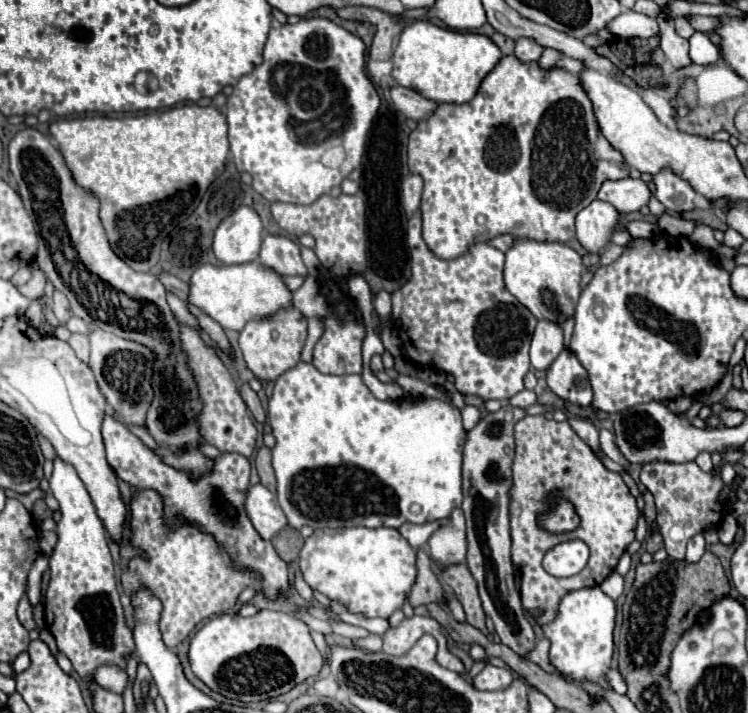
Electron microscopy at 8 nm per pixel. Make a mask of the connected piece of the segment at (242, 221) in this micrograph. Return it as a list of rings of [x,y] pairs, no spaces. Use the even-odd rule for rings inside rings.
[[[240,207],[234,213],[230,213],[216,229],[214,233],[214,255],[220,263],[224,265],[240,265],[240,263],[250,263],[258,259],[260,253],[260,243],[262,243],[262,223],[258,213],[252,207]]]

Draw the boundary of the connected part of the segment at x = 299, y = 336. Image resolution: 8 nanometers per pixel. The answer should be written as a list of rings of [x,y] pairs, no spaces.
[[[284,309],[280,315],[262,319],[262,321],[248,321],[248,325],[240,331],[240,351],[248,369],[260,381],[276,381],[282,373],[290,371],[300,361],[300,351],[306,341],[306,321],[298,309]]]

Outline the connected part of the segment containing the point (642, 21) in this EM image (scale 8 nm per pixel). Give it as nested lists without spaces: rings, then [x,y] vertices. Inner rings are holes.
[[[622,11],[616,19],[612,19],[606,25],[606,29],[612,35],[622,37],[622,39],[632,39],[632,37],[648,39],[658,33],[658,29],[654,29],[654,19],[636,11]]]

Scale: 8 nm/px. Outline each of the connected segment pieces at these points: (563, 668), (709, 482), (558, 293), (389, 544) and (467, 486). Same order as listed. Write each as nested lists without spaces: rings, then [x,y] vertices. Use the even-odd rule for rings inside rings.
[[[588,587],[568,593],[558,609],[558,617],[544,625],[544,635],[552,641],[550,661],[566,677],[592,679],[606,687],[604,673],[612,659],[612,631],[614,631],[614,601],[602,593],[600,587]]]
[[[652,461],[644,463],[640,471],[640,483],[654,495],[656,503],[656,525],[664,537],[664,549],[670,559],[682,561],[688,539],[706,529],[718,529],[720,521],[730,513],[720,503],[720,491],[724,489],[724,481],[716,469],[702,471],[694,461],[686,463],[668,463],[668,461]]]
[[[518,239],[506,253],[504,283],[506,289],[540,321],[552,321],[562,325],[576,311],[578,297],[582,293],[582,257],[562,243],[538,243],[532,239]]]
[[[392,527],[316,529],[300,549],[298,569],[314,591],[344,605],[350,613],[382,619],[390,619],[396,609],[404,607],[418,573],[416,549]]]
[[[504,405],[496,413],[488,413],[472,431],[466,431],[464,445],[464,467],[462,467],[462,491],[464,491],[464,515],[466,515],[466,567],[478,583],[478,593],[486,615],[494,621],[496,635],[500,641],[510,647],[520,659],[534,649],[536,637],[528,621],[528,615],[520,603],[520,591],[514,583],[514,563],[510,559],[510,489],[512,489],[512,461],[514,461],[514,425],[526,415],[526,409]]]

